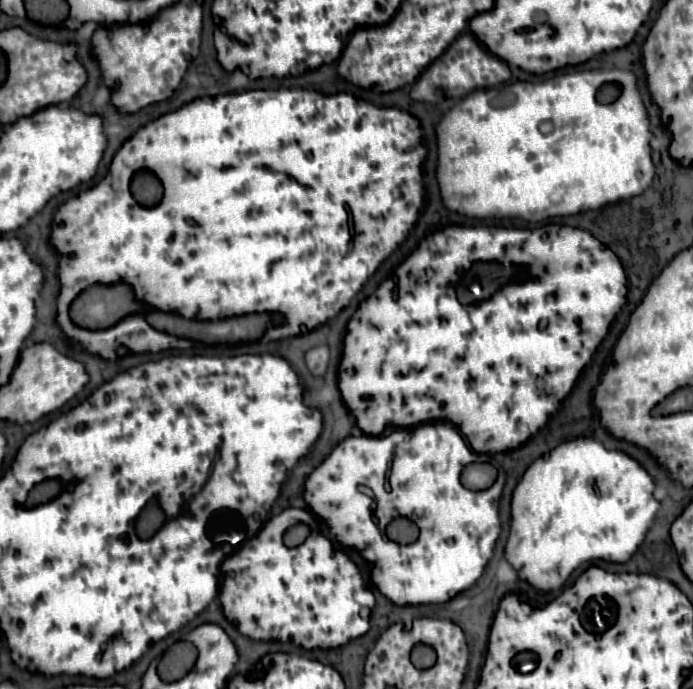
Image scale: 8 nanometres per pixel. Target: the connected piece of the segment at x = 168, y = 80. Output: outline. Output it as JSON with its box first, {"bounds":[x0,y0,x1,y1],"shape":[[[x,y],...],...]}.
{"bounds":[93,1,201,113],"shape":[[[179,1],[177,5],[165,7],[145,25],[123,23],[97,27],[93,35],[93,55],[99,59],[105,83],[113,89],[111,103],[117,109],[133,113],[173,95],[191,63],[191,53],[201,45],[201,17],[199,5],[185,5]]]}

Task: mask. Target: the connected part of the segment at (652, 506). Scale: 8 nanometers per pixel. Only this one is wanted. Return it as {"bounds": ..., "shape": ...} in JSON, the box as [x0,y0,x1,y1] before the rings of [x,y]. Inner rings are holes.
{"bounds":[505,437,661,591],"shape":[[[589,437],[561,443],[551,453],[539,457],[515,487],[511,503],[511,533],[505,557],[519,577],[539,591],[559,589],[585,561],[603,559],[609,563],[625,563],[643,543],[645,533],[661,507],[661,503],[653,497],[653,489],[653,477],[631,455],[605,449],[603,443]]]}

